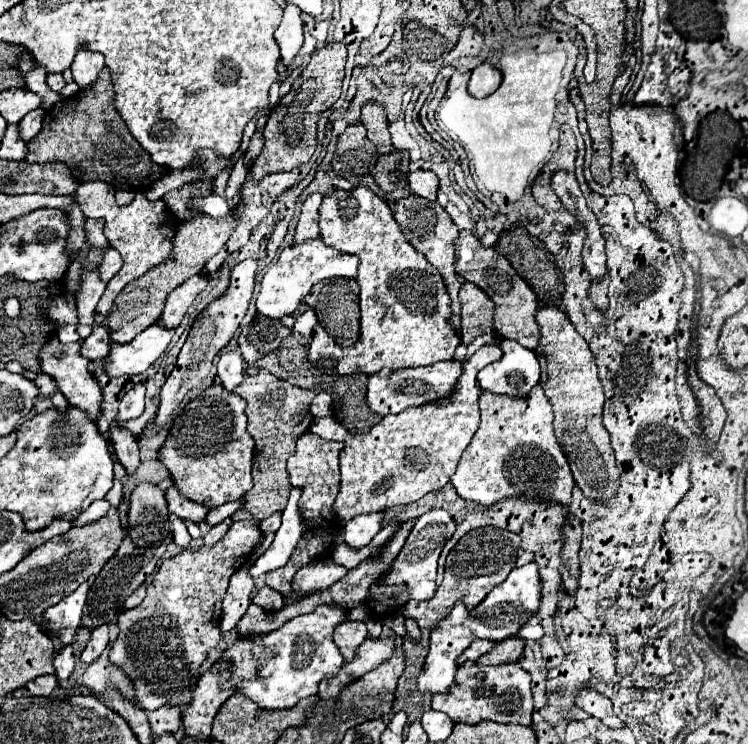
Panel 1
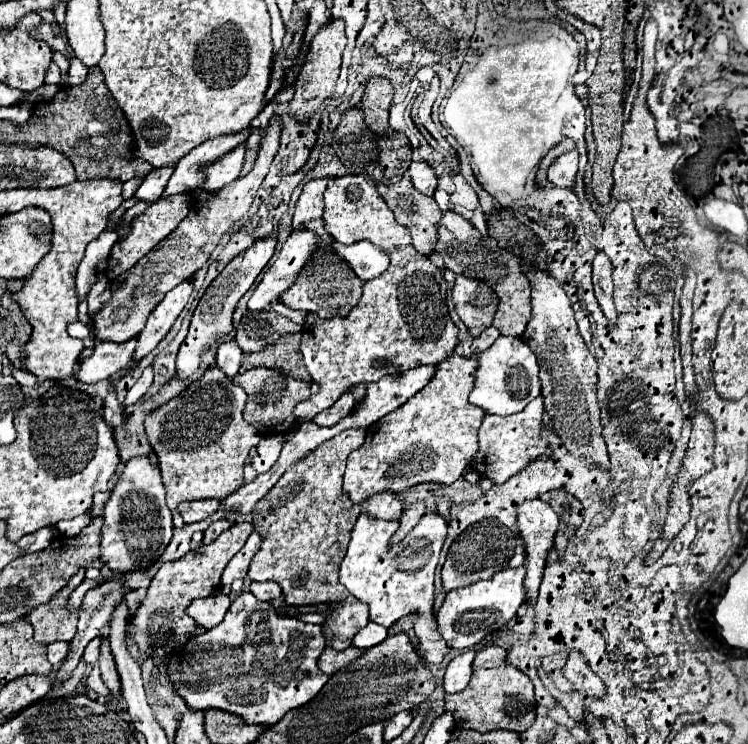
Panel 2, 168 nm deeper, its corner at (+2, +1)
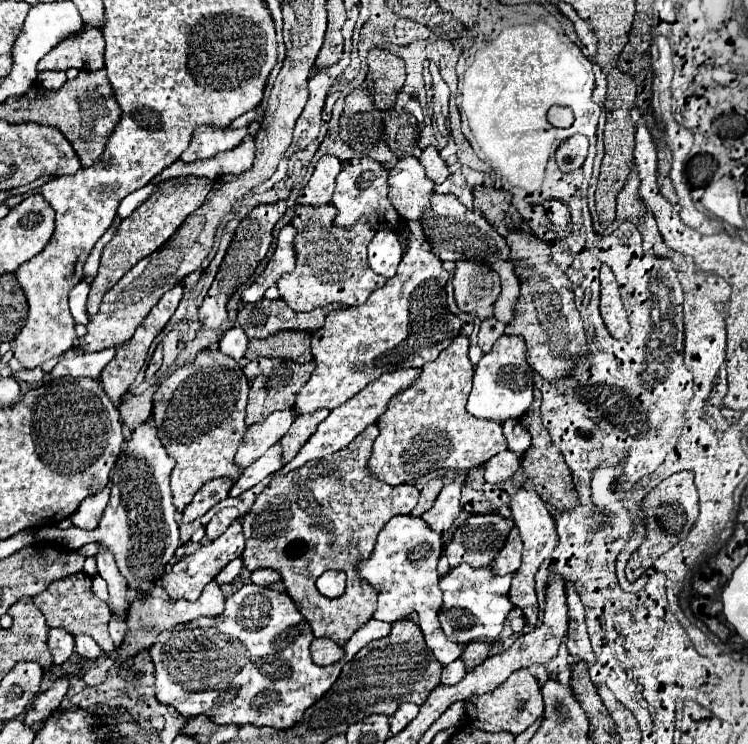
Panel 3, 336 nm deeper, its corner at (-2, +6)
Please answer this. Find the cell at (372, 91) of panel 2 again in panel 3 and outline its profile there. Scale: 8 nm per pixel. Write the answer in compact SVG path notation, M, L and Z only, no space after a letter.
M373 47L367 55L367 65L369 71L363 81L363 87L373 93L377 109L387 111L395 105L397 93L403 87L405 63L395 53L385 51L381 47Z

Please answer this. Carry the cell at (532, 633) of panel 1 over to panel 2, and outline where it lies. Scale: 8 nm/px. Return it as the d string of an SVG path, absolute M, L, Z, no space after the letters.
M479 644L477 648L469 648L467 652L461 652L459 656L455 656L449 664L447 664L447 670L445 670L445 680L443 680L443 688L445 692L459 692L463 690L463 686L467 686L469 678L471 678L471 664L473 664L473 658L477 654L477 650L481 648L483 644Z

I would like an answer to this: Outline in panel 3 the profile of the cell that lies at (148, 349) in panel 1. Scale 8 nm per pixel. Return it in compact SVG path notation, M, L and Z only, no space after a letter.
M75 349L63 353L59 357L59 363L53 367L53 371L47 375L53 377L53 375L71 375L71 377L91 377L91 379L97 379L101 375L101 369L111 361L111 357L115 355L115 349L103 349L103 351L97 351L97 353L77 353Z

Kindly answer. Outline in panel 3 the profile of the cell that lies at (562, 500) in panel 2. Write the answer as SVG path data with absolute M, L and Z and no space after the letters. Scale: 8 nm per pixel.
M535 387L535 397L533 397L533 403L531 403L531 409L527 409L527 413L523 413L523 417L519 417L519 423L531 433L533 441L531 441L531 447L527 449L527 453L523 455L523 463L521 463L521 469L525 473L525 483L523 487L539 493L545 497L545 501L549 505L555 505L559 511L567 511L567 509L573 509L577 505L577 491L573 489L573 483L571 483L571 471L567 467L567 463L563 461L563 455L559 453L559 449L555 449L553 441L551 441L551 435L547 433L547 429L543 427L541 423L541 415L539 415L539 407L541 407L541 393L539 389Z

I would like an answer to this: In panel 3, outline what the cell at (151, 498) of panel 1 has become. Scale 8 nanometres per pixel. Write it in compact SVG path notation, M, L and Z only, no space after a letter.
M141 423L123 443L123 453L119 455L111 477L111 499L97 529L87 533L79 531L79 527L57 529L55 525L51 525L41 527L35 533L41 539L57 541L69 549L79 549L87 541L103 543L115 555L117 567L127 579L129 587L135 589L141 597L147 597L151 585L155 585L155 581L163 577L165 565L179 547L179 525L175 521L173 493L169 487L169 475L173 467L175 461L165 453L165 447L157 435L157 427Z

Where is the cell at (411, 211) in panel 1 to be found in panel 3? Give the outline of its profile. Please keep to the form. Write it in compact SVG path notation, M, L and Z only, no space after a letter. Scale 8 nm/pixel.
M403 155L391 169L389 169L389 201L395 211L405 221L421 221L423 211L429 209L429 199L433 195L433 181L427 179L421 161L413 155Z

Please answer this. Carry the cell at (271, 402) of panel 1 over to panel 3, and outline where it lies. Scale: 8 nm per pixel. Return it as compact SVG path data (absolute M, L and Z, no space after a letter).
M259 357L259 359L249 361L243 367L243 373L249 379L249 405L247 405L247 417L245 417L247 427L255 425L255 423L261 423L273 411L293 409L295 395L305 385L307 377L311 377L313 369L315 369L313 361L295 363L295 361L289 361L289 359L267 359L267 357Z

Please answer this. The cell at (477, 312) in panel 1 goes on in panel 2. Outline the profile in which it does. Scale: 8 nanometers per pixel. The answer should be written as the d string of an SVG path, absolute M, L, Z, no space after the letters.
M457 276L453 288L453 302L469 334L477 338L485 328L491 326L499 298L487 284L473 278Z

